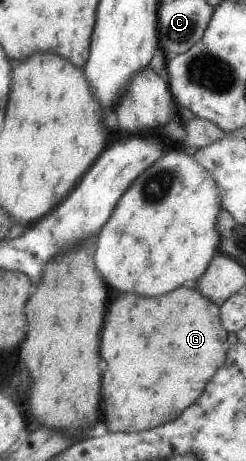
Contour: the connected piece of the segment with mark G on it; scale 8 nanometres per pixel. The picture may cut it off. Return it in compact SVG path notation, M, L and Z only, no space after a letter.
M180 286L156 298L120 294L106 308L100 336L100 358L106 362L100 380L100 408L106 430L140 432L174 420L200 396L210 377L222 366L229 345L219 317L219 306L194 288Z

